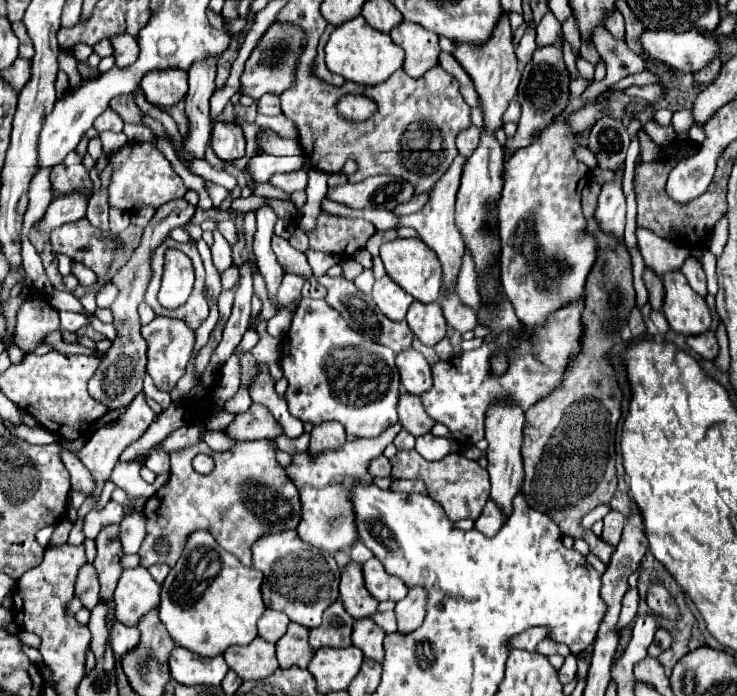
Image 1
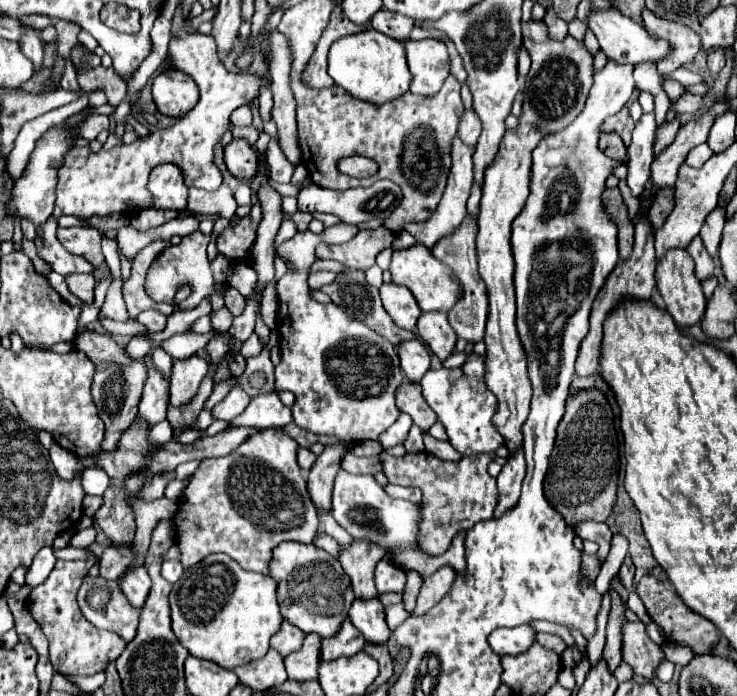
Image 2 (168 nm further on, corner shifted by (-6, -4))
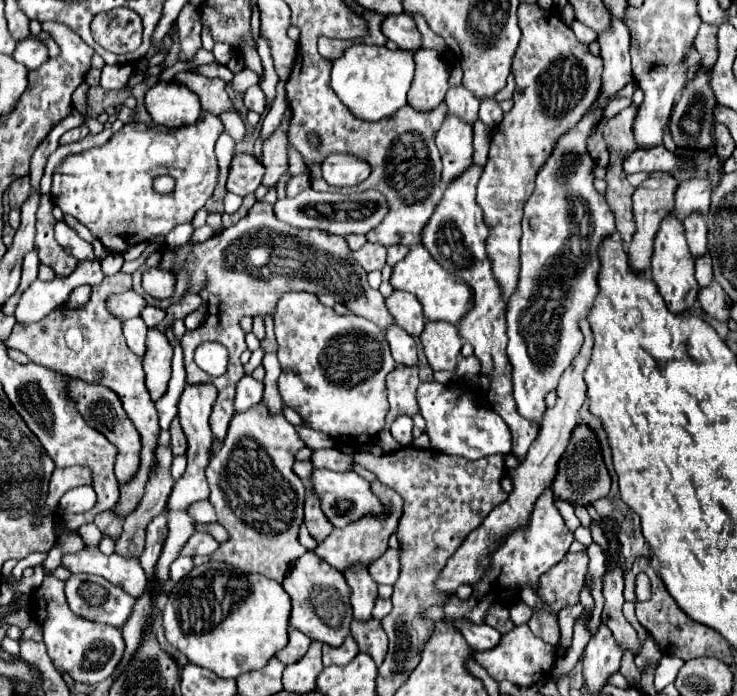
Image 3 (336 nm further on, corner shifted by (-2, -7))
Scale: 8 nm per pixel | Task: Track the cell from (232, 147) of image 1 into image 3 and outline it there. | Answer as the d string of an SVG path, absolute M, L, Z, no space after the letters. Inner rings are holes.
M237 154L233 156L229 178L227 178L227 190L239 196L247 196L257 190L265 174L265 166L253 158L251 154Z

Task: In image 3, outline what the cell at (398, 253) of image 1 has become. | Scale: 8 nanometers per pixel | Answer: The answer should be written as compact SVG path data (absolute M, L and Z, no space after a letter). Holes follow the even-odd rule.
M421 244L411 248L409 254L397 266L393 266L391 286L395 290L405 290L417 296L417 300L423 306L423 314L429 322L443 320L443 322L451 322L457 326L459 320L473 308L471 288L455 274L449 274L445 268L441 268L441 264L437 264L433 256Z

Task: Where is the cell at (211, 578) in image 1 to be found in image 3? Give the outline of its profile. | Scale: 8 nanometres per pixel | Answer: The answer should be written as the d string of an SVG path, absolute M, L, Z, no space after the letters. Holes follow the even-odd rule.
M225 562L195 566L171 586L161 612L165 636L191 664L215 672L219 678L261 670L289 642L291 598L283 586L261 574L249 574Z

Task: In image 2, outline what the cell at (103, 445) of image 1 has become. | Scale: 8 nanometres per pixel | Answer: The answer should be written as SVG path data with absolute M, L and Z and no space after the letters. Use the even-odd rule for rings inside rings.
M149 355L145 357L145 363L147 363L147 369L149 369L149 379L147 379L145 389L143 389L137 419L145 421L151 429L153 425L157 425L159 421L165 419L165 411L167 411L167 405L169 405L169 383L161 377L161 373L157 373L153 369Z

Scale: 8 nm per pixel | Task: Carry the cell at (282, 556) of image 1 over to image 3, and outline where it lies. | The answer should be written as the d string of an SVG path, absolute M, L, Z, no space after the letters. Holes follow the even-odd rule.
M307 552L305 556L301 556L301 560L297 560L297 564L293 564L293 572L289 572L289 576L285 578L283 588L291 596L293 604L291 626L305 632L311 640L325 642L329 646L341 646L343 640L351 634L351 588L347 586L343 574L337 568L329 566L313 552Z

